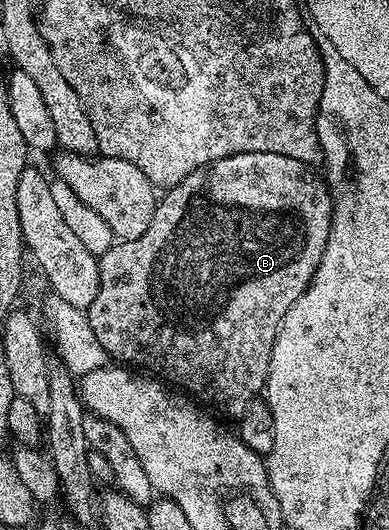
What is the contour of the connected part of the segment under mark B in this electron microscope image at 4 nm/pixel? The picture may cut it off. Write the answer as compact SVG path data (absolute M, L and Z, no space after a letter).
M242 152L219 158L211 166L190 172L186 180L171 187L165 193L168 195L165 198L163 195L157 201L154 220L150 220L150 228L146 228L138 240L113 241L112 247L105 254L99 255L98 296L94 296L94 304L88 306L86 313L90 328L94 328L94 336L98 336L98 344L102 344L109 359L151 372L191 396L197 403L213 411L221 410L232 420L241 418L246 408L250 408L250 404L257 401L267 387L270 356L274 352L274 340L282 320L312 283L314 272L322 260L322 252L326 252L326 240L332 227L332 193L328 190L327 181L312 170L315 169L309 163L294 160L290 156L278 156L278 152Z

